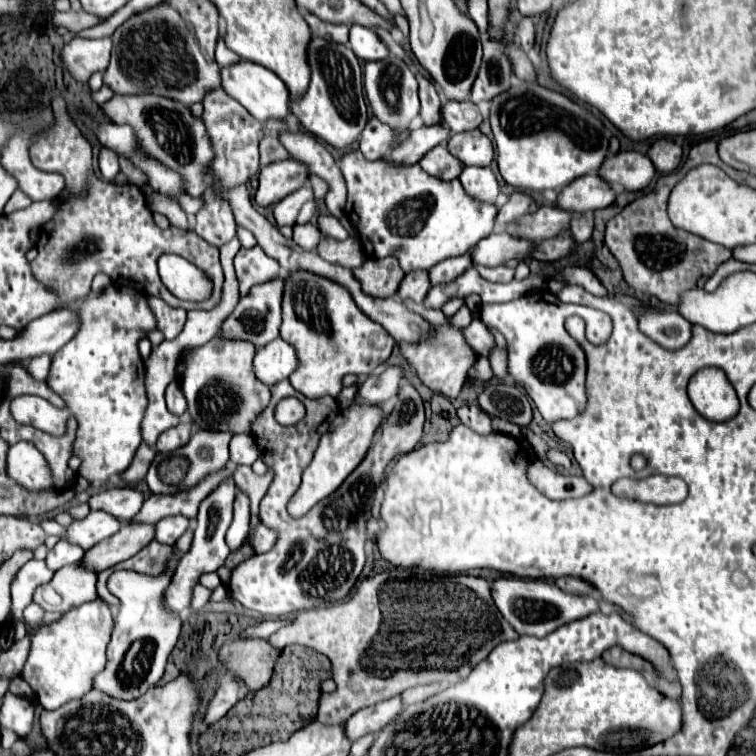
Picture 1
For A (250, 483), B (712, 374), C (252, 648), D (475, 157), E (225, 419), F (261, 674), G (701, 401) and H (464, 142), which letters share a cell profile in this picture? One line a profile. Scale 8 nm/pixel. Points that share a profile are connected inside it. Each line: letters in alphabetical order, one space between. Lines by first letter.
A
B G
C F
D H
E

